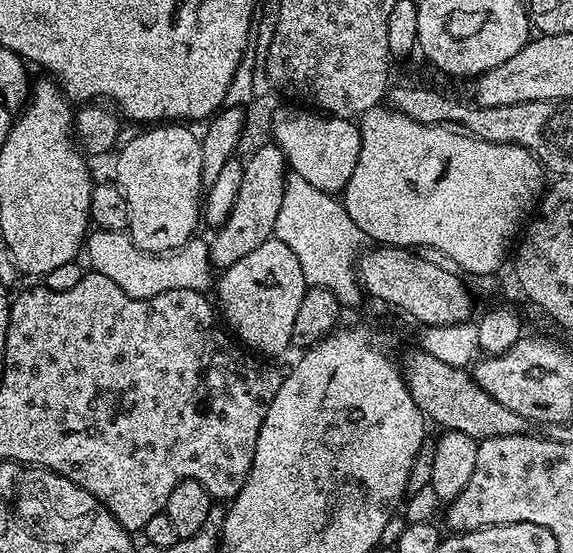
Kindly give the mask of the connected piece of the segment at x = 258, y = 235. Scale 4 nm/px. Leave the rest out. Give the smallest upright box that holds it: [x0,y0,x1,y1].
[208,142,290,270]

